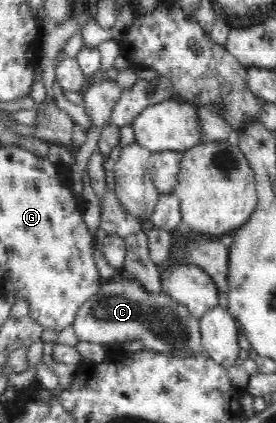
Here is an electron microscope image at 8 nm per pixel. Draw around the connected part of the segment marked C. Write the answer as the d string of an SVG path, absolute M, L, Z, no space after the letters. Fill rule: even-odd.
M121 279L118 282L106 282L100 286L99 292L94 294L77 312L72 324L75 334L80 341L96 342L101 345L111 345L115 342L139 342L143 343L143 349L171 356L179 350L190 350L196 354L201 352L201 331L199 331L199 319L189 313L189 309L173 299L173 297L161 292L151 293L139 283L139 281Z

